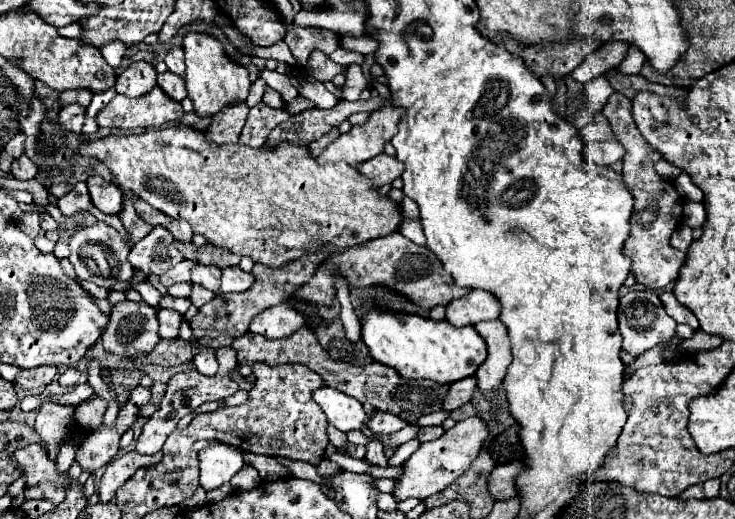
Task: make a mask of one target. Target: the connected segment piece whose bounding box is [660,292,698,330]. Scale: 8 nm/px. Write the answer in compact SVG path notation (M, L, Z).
M662 292L662 294L660 294L660 300L662 300L664 310L668 312L668 316L672 316L676 322L686 322L686 324L690 324L694 330L698 330L698 318L690 312L690 308L682 306L672 292Z

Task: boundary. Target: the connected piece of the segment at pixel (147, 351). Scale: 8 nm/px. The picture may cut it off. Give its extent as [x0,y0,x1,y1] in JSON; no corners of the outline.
[102,300,160,358]

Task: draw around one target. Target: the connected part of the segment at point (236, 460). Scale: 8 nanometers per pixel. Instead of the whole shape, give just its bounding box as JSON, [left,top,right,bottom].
[200,440,244,490]

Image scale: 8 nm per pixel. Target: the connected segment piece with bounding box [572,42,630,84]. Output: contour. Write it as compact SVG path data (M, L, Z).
M606 42L602 48L590 54L574 72L572 78L580 84L590 84L594 78L602 76L606 70L618 66L624 60L630 44L628 42Z

